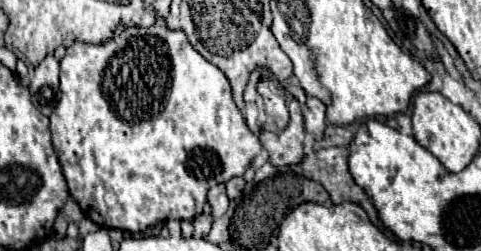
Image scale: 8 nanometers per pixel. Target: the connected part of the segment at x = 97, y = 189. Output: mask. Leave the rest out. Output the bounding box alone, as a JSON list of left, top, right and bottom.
[50,26,262,232]

